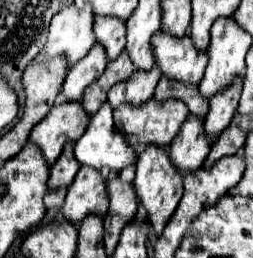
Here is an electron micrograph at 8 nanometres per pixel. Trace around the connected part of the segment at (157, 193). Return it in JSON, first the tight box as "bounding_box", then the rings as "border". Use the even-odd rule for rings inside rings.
{"bounding_box":[133,145,183,235],"border":[[[147,145],[139,153],[135,165],[137,165],[137,175],[135,175],[133,185],[135,185],[137,197],[143,203],[143,207],[147,209],[147,217],[149,217],[149,221],[153,225],[155,235],[159,235],[163,231],[163,227],[167,225],[169,217],[175,213],[179,201],[181,201],[183,177],[179,173],[179,169],[171,163],[169,153],[165,151],[165,147],[159,147],[159,145]]]}

